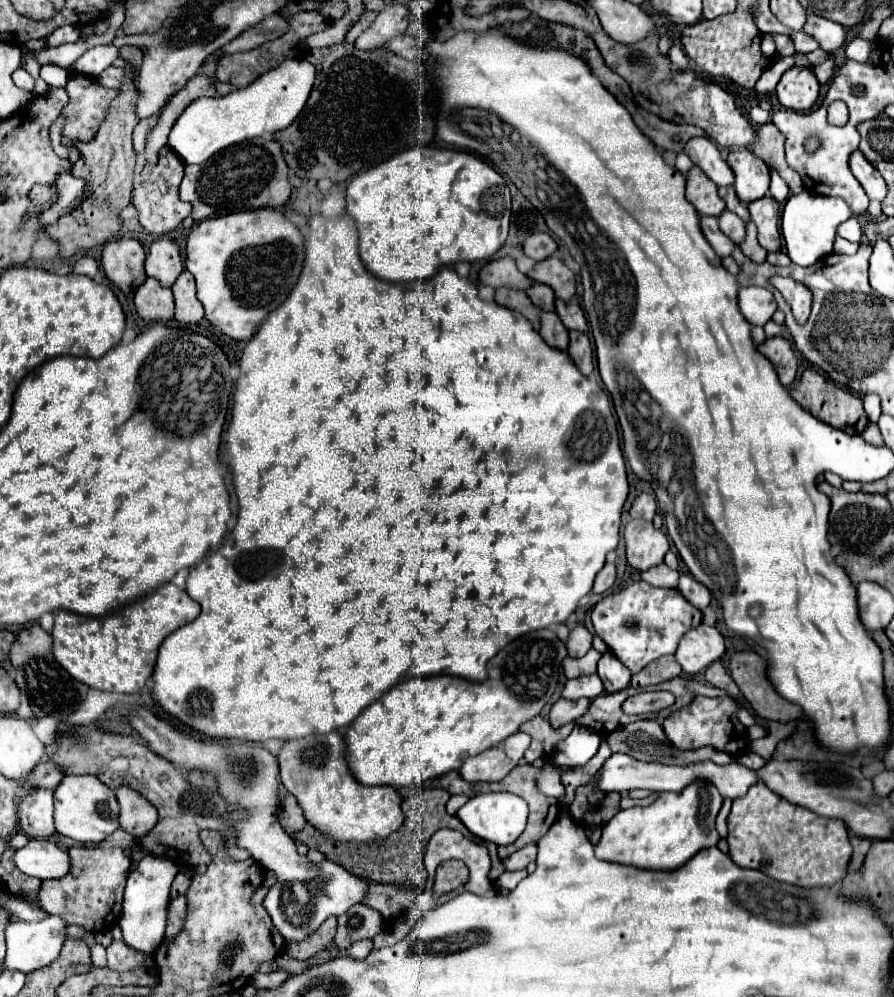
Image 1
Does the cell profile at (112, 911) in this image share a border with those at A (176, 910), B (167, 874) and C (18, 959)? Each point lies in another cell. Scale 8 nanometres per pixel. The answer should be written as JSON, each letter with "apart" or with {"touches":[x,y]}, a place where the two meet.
{"A":"apart","B":{"touches":[122,897]},"C":{"touches":[61,917]}}

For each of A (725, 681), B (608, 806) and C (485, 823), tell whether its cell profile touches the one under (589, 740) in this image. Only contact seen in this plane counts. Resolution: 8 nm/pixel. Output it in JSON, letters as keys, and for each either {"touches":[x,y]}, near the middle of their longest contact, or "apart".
{"A":"apart","B":"apart","C":"apart"}

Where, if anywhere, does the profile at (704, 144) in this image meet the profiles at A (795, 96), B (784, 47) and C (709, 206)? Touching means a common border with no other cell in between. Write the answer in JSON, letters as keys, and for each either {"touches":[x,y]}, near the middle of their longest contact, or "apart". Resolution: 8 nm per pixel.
{"A":"apart","B":"apart","C":{"touches":[706,175]}}

